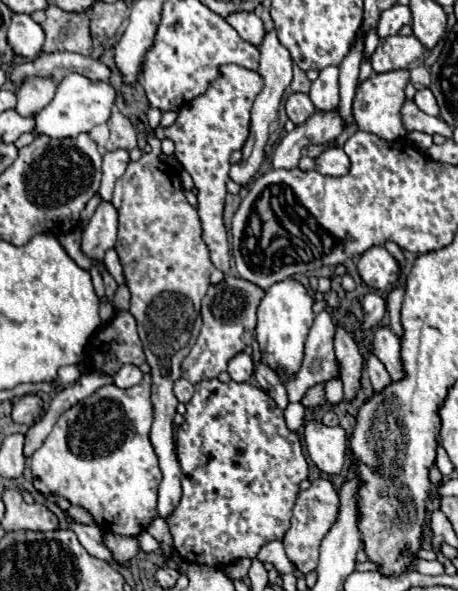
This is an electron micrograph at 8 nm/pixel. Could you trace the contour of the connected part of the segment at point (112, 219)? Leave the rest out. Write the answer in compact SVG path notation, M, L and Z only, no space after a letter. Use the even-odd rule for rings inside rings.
M101 202L95 210L93 218L89 220L87 228L83 230L81 238L81 252L95 262L101 262L105 252L115 246L117 236L117 212L113 204Z

